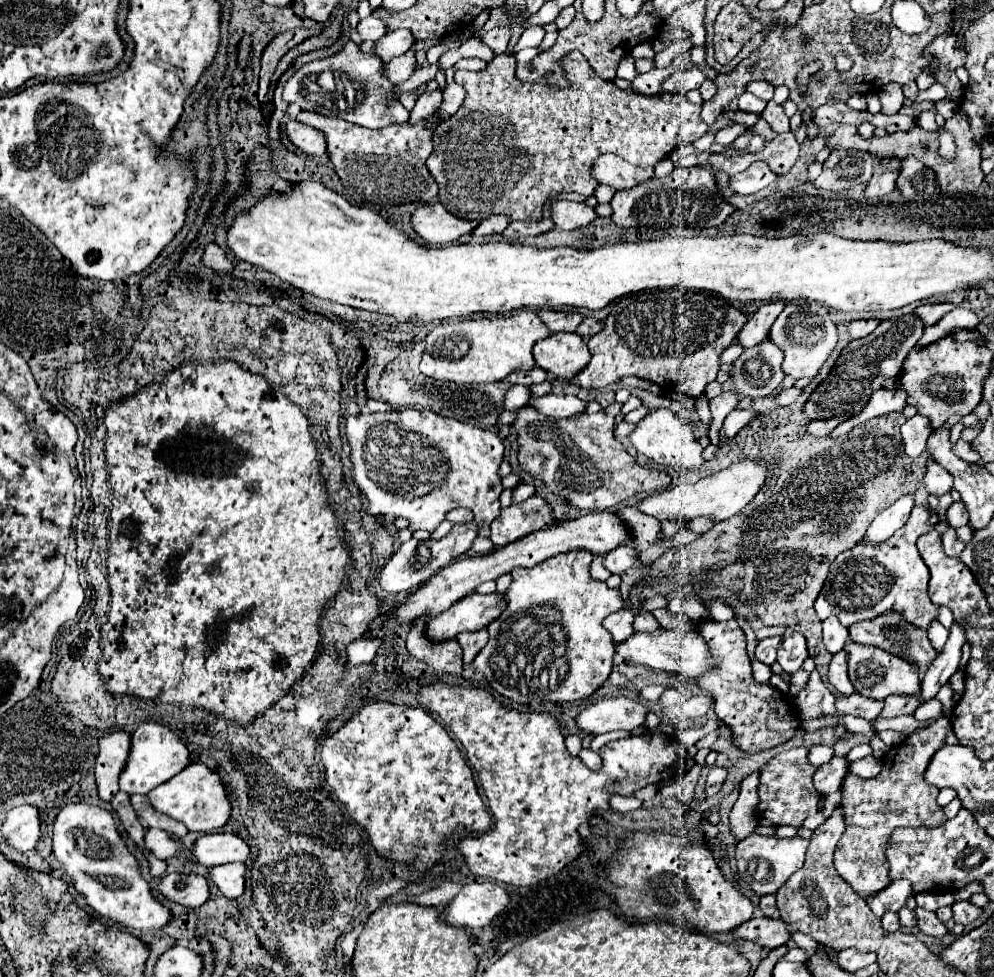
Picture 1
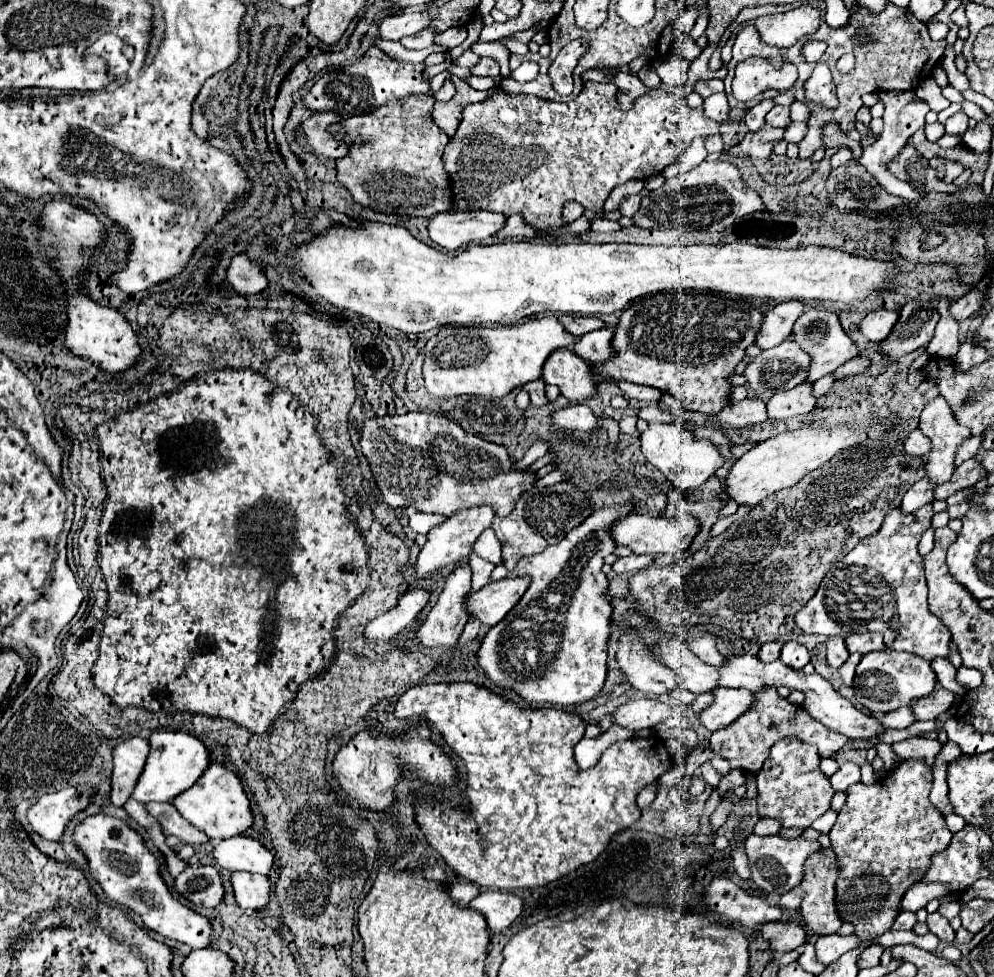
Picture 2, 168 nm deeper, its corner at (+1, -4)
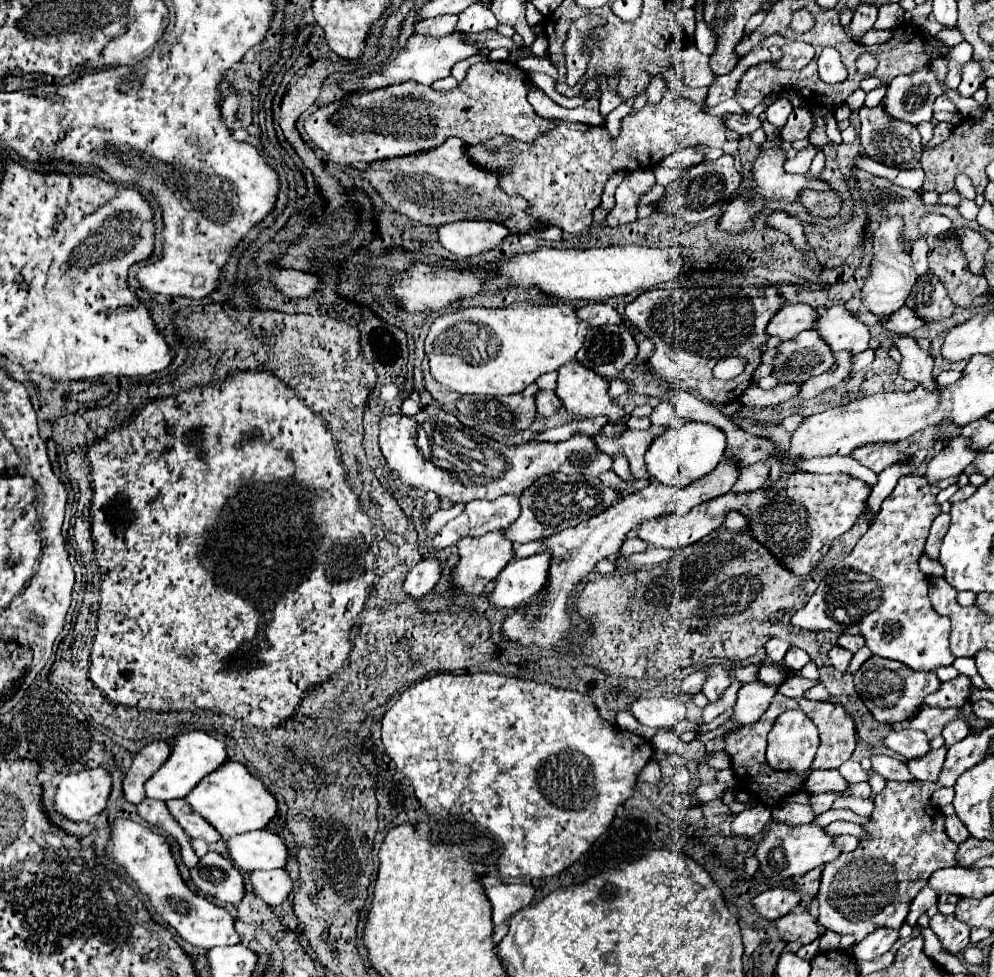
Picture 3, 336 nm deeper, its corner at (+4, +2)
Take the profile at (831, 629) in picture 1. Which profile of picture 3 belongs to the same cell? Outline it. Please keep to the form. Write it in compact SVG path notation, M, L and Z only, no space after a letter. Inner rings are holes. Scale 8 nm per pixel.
M833 645L833 649L829 651L831 665L833 665L835 669L839 669L839 671L845 671L845 669L847 669L851 657L853 657L853 655L851 655L847 649L841 649L839 645Z

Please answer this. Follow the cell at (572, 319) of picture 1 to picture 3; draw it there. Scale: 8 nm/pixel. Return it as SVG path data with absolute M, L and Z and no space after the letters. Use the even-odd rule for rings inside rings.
M589 303L585 307L579 307L575 311L575 315L577 315L577 319L587 321L591 327L595 327L595 325L619 325L621 323L619 313L607 303Z

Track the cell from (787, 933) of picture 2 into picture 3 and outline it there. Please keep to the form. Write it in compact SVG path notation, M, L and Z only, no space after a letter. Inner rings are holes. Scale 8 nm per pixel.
M793 911L793 913L777 919L775 925L777 925L777 931L785 943L807 945L807 943L819 939L817 921L807 911L803 911L803 913Z

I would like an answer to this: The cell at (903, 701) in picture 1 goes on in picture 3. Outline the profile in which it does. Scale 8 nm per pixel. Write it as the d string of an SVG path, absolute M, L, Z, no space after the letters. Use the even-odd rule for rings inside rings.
M959 675L953 681L941 683L939 691L931 693L925 697L927 707L939 707L939 709L949 709L949 707L961 707L969 695L971 695L971 681L967 675Z

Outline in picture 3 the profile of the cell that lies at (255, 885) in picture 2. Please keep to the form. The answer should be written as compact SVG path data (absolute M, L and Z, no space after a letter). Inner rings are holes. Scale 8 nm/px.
M285 869L253 871L249 875L249 879L251 879L255 895L271 907L281 905L287 899L291 887L293 887L293 883L289 879L289 873Z

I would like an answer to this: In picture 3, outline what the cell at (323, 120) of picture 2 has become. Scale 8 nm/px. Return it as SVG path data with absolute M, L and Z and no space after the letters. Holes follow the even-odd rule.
M481 61L469 67L465 81L449 93L433 91L415 81L367 91L361 97L319 107L305 119L305 131L331 161L341 165L411 155L421 149L433 149L451 135L461 137L467 145L487 141L501 133L533 141L539 133L551 129L551 123L533 111L527 101L527 91L525 73L515 65L507 61Z

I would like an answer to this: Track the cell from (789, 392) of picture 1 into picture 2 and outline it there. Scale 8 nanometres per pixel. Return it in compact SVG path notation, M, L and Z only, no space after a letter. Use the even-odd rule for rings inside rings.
M828 374L813 383L814 395L816 395L816 397L820 397L823 394L827 393L836 379L837 378L832 374Z

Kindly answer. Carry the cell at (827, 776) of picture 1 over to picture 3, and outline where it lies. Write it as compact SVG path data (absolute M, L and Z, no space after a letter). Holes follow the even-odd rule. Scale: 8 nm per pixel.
M847 761L839 767L839 773L841 777L847 781L847 783L859 783L859 781L865 781L867 779L867 771L855 763L855 761Z

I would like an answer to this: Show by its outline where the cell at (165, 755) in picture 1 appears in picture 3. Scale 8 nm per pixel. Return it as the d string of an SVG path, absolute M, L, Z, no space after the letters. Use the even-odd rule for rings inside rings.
M185 731L177 733L167 741L171 745L171 753L167 761L153 773L153 777L145 783L145 795L151 799L167 801L167 799L183 799L211 769L217 769L225 759L225 745L217 739L209 737L205 731Z

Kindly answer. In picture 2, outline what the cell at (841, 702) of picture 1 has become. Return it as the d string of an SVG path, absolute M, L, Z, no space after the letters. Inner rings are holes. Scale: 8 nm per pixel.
M902 707L898 711L890 711L890 713L882 715L880 723L890 727L890 729L906 729L912 723L916 723L916 719L914 719L914 713L908 707Z

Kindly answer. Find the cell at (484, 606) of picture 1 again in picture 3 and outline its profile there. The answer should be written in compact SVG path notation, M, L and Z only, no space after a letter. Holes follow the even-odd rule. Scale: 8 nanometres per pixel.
M537 553L519 561L507 563L507 567L493 579L493 591L489 603L497 609L517 607L521 601L535 595L543 583L547 583L549 553Z

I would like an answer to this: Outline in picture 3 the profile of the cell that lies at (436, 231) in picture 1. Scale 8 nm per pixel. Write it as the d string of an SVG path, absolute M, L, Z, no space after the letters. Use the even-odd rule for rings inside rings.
M455 221L437 229L439 243L459 257L479 255L493 249L509 235L509 229L497 221Z

